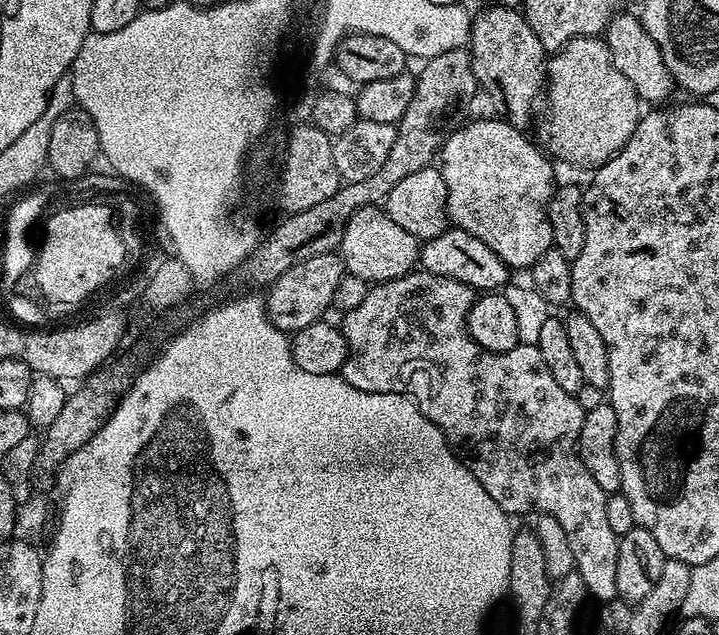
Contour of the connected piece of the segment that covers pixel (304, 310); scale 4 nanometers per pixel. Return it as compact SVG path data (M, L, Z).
M327 252L314 258L306 258L299 261L286 274L279 276L267 289L266 295L266 315L275 328L281 328L285 334L295 334L302 331L306 326L310 326L315 320L325 319L326 313L332 308L334 289L338 282L346 275L346 269L336 252Z

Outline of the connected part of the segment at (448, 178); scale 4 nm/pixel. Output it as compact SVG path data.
M469 119L444 141L438 153L438 167L448 191L446 215L455 227L474 234L474 238L482 238L482 242L486 242L509 269L528 270L552 247L548 203L554 191L553 161L531 139L528 141L521 129L509 124L507 119L499 119Z

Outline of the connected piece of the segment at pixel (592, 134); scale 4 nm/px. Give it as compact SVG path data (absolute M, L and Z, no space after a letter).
M600 36L574 38L559 52L547 57L546 103L543 108L544 117L541 118L540 125L539 120L535 125L535 139L542 145L543 151L557 161L565 160L576 168L589 170L605 164L610 157L620 153L622 146L626 146L630 134L634 134L642 115L640 95L636 93L634 86L630 86L629 80L618 70L618 66L614 66L610 50Z

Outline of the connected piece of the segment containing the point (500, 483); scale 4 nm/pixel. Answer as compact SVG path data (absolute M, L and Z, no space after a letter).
M413 270L402 278L394 278L381 284L371 285L366 298L358 306L343 313L342 331L348 343L348 357L340 368L339 375L343 376L350 386L354 386L358 390L381 392L382 394L393 392L409 396L418 406L418 410L422 410L422 414L426 414L426 418L430 418L430 422L434 422L434 426L438 426L444 431L444 436L451 444L453 452L464 461L470 474L474 474L474 478L478 478L478 482L482 482L482 490L486 490L486 494L490 494L490 498L494 498L494 502L498 502L498 506L503 512L509 513L513 517L520 516L523 512L532 512L531 514L543 514L557 519L558 523L562 525L562 530L566 530L566 542L570 542L570 551L574 554L576 563L574 570L580 575L582 582L586 582L589 597L593 601L598 600L597 602L615 600L617 599L616 583L618 582L620 540L614 534L614 530L610 530L610 521L606 518L606 502L609 493L604 492L602 486L598 486L598 482L594 482L594 478L590 478L590 470L586 470L586 466L580 461L578 449L586 411L585 405L580 405L576 401L579 399L573 393L562 390L562 386L558 386L557 380L550 375L550 369L542 359L542 354L534 346L521 346L509 352L487 352L485 348L477 346L474 338L470 338L468 333L468 311L476 301L477 295L477 289L471 288L468 284L458 282L454 278L442 278L438 274L430 274L423 270Z

